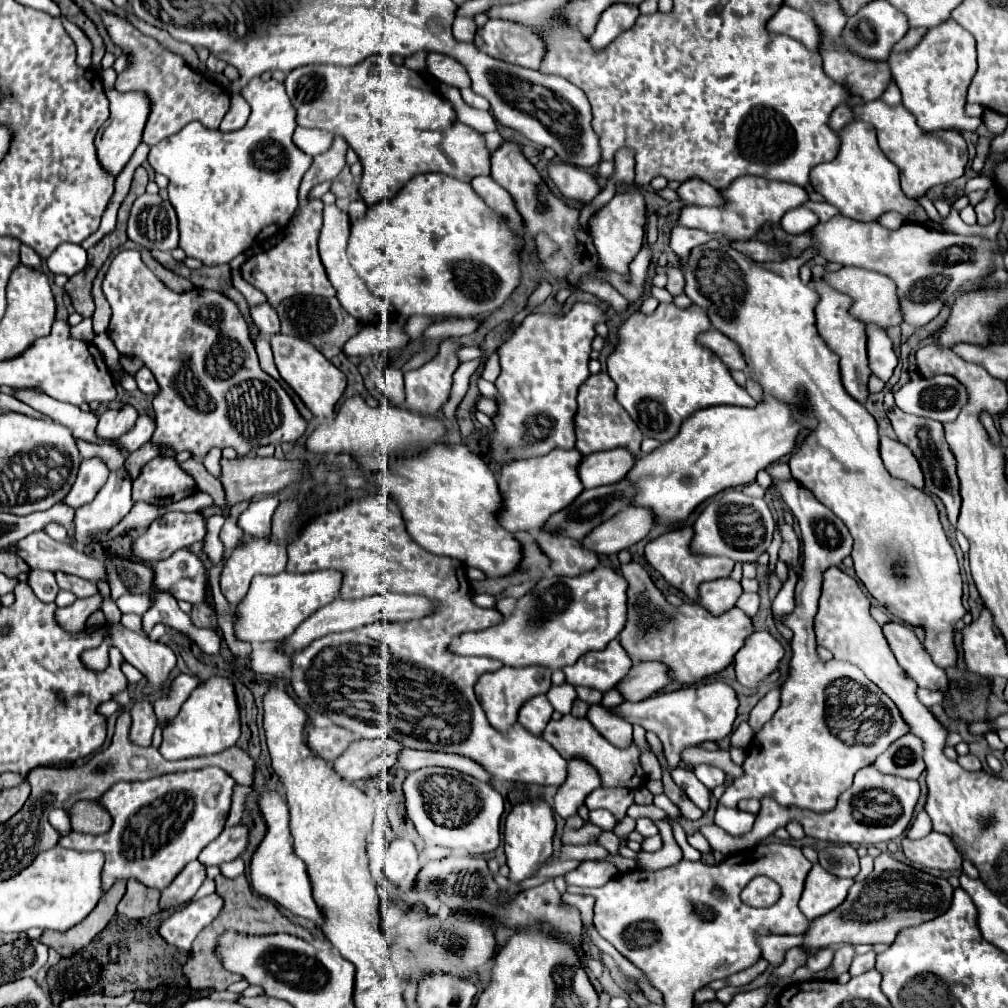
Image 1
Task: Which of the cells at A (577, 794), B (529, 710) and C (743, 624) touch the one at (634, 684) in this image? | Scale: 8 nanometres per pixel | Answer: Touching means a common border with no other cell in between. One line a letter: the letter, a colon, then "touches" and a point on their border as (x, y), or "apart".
A: apart
B: apart
C: touches (657, 661)

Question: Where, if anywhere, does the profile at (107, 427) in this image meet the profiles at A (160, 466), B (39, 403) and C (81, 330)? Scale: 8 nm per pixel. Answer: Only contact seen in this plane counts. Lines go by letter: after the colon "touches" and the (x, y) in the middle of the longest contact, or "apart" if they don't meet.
A: apart
B: touches (95, 434)
C: apart

